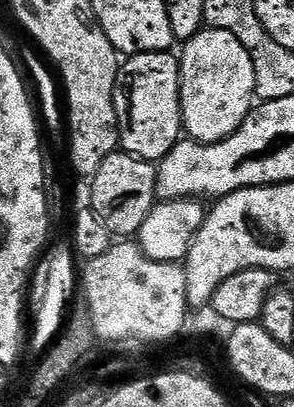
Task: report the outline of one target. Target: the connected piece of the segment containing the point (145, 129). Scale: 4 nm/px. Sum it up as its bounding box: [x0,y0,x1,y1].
[114,51,184,162]

